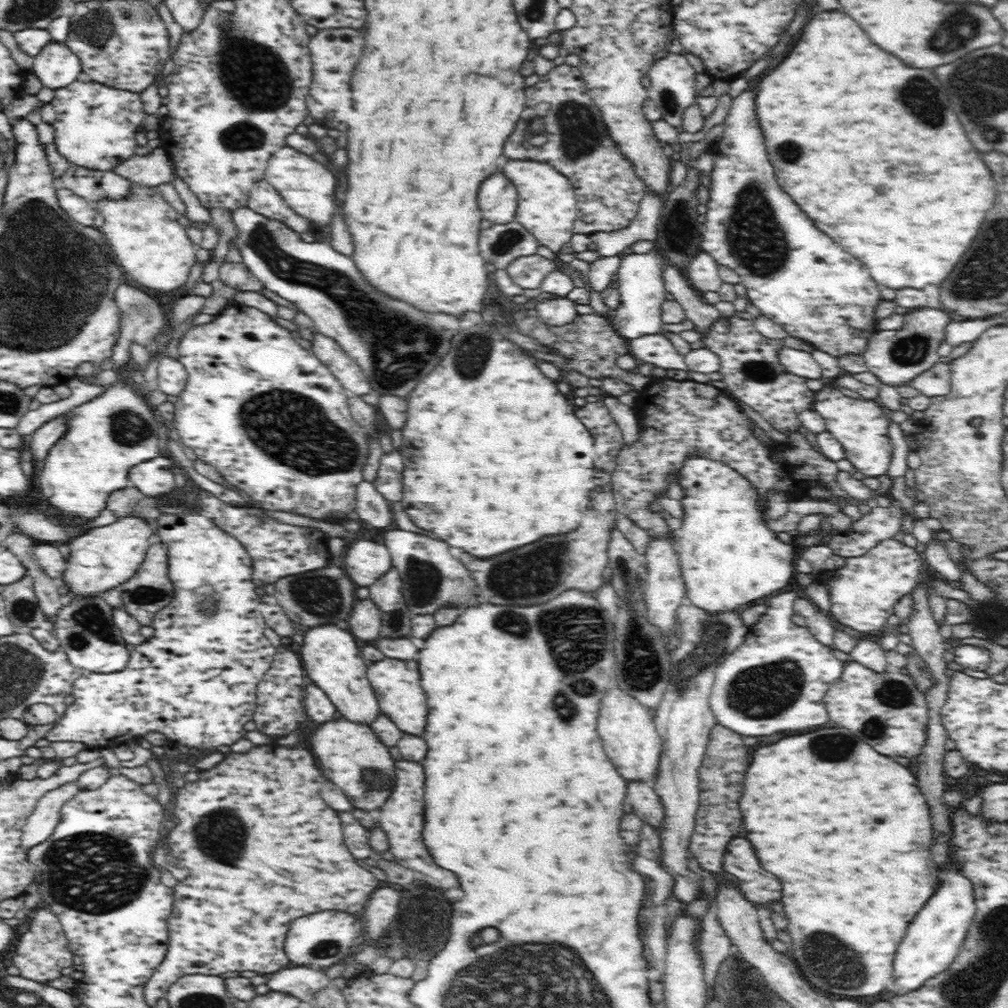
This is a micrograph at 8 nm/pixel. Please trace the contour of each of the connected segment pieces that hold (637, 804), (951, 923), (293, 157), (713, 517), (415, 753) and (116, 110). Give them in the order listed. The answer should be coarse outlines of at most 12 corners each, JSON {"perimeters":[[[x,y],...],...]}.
{"perimeters":[[[627,782],[626,802],[648,825],[661,825],[662,804],[653,785]],[[940,870],[938,894],[894,956],[902,992],[944,972],[975,916],[971,881]],[[292,148],[264,178],[316,228],[336,212],[336,178]],[[690,462],[673,532],[707,614],[788,586],[794,543],[725,466]],[[414,660],[367,666],[379,709],[403,732],[398,750],[422,760],[426,694]],[[94,81],[54,91],[54,144],[71,165],[134,156],[140,93]]]}

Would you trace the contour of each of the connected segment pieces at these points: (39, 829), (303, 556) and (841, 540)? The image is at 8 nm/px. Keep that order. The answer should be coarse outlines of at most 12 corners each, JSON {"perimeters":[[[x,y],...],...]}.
{"perimeters":[[[77,783],[46,792],[23,826],[27,852],[54,832],[60,809],[80,790]],[[198,492],[198,511],[246,548],[252,580],[330,564],[328,537]],[[896,502],[874,507],[823,541],[833,554],[859,557],[902,530]]]}

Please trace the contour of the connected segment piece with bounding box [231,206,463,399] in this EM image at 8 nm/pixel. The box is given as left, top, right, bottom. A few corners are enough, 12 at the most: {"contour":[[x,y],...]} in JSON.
{"contour":[[247,206],[242,260],[407,399],[463,322],[368,284],[351,256]]}

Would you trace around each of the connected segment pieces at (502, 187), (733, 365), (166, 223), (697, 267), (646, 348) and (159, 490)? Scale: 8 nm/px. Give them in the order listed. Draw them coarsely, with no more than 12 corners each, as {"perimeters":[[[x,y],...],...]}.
{"perimeters":[[[503,172],[478,190],[480,212],[492,224],[514,221],[517,188]],[[715,320],[701,340],[721,381],[775,430],[800,430],[815,392],[782,340],[753,320]],[[156,187],[94,201],[136,286],[168,294],[197,264]],[[702,252],[684,274],[697,292],[716,292],[723,283],[718,265]],[[664,335],[628,342],[640,363],[686,370],[684,357]],[[162,456],[130,470],[146,497],[174,488],[174,464]]]}

